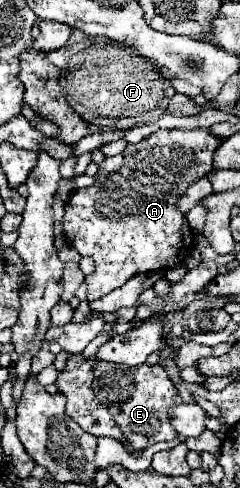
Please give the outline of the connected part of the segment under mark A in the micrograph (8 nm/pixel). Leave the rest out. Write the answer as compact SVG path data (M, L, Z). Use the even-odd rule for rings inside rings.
M160 129L136 145L128 145L122 155L106 157L100 163L96 185L78 189L66 201L64 235L70 247L82 257L92 257L96 269L86 277L86 299L96 301L106 293L122 287L130 277L138 273L150 273L170 269L178 265L192 251L192 231L186 217L176 211L176 201L196 179L208 175L212 169L212 155L224 137L212 135L210 129Z

